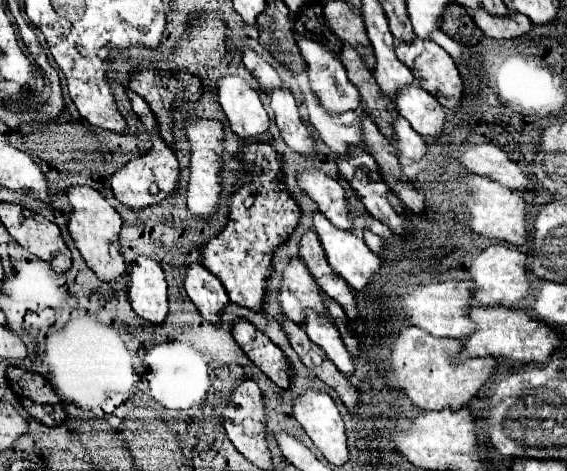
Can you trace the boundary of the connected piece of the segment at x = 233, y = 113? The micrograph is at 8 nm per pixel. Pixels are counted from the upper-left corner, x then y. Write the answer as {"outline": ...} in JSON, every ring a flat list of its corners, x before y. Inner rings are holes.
{"outline":[[225,76,217,84,217,100,239,138,253,138,269,128,267,112,253,88,237,76]]}

